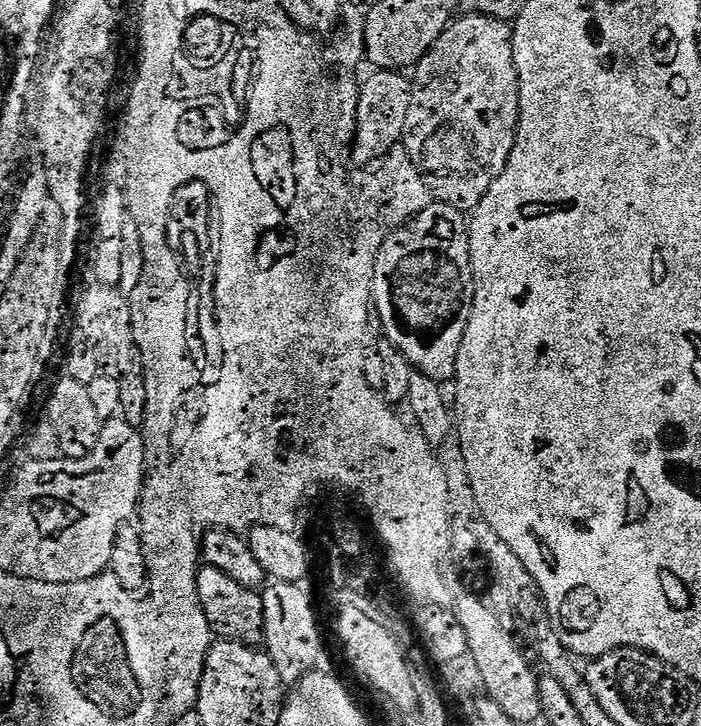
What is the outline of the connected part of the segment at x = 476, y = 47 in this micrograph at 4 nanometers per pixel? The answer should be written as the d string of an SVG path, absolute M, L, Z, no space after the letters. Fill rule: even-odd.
M481 12L461 15L453 19L415 69L424 83L423 167L448 184L477 188L480 194L490 190L492 183L508 165L516 145L516 129L520 127L521 81L516 72L512 30L513 25L509 21L507 24L499 15L484 16Z

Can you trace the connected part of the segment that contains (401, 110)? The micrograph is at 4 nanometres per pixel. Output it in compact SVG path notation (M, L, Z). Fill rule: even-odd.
M381 69L374 72L368 80L362 85L361 100L357 108L356 133L353 138L351 157L356 160L357 165L366 166L370 163L383 159L397 144L396 143L404 134L414 102L414 86L405 77L405 73L398 70Z

